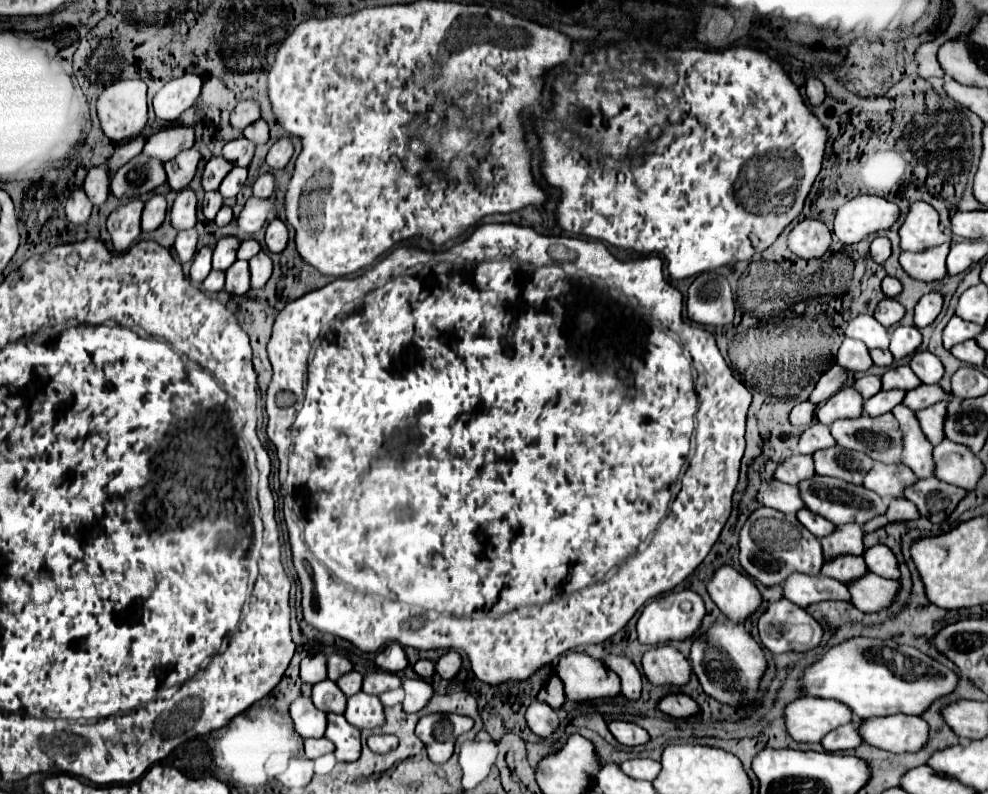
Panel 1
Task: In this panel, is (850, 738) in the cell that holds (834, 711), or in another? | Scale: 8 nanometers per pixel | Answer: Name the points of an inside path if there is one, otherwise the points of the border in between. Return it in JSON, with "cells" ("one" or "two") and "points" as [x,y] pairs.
{"cells":"two","points":[[821,742],[822,738],[824,738],[826,734],[829,734],[832,730],[838,729],[840,726],[845,726],[847,723],[850,723],[854,718]]}

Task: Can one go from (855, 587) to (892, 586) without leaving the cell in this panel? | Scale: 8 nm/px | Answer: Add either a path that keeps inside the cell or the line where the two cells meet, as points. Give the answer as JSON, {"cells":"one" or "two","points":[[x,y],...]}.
{"cells":"one","points":[[873,588]]}

